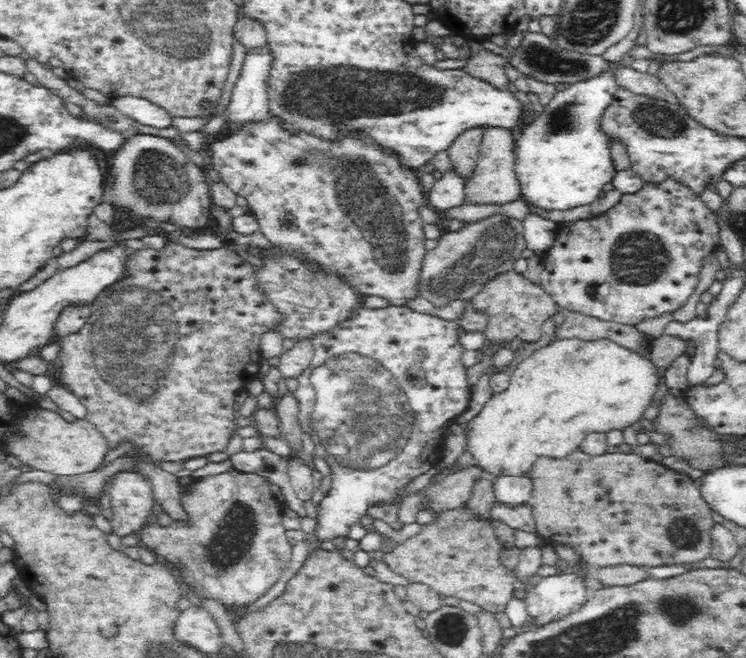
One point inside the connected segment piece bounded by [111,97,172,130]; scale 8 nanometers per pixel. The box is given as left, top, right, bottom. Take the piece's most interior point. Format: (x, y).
(140, 110)

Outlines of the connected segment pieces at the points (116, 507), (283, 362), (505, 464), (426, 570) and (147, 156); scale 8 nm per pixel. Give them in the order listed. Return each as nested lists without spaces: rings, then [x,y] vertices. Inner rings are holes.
[[[130,470],[116,473],[110,480],[110,496],[113,498],[111,503],[114,514],[109,521],[110,534],[113,533],[118,537],[140,534],[148,524],[154,522],[154,513],[157,508],[150,481],[143,474]]]
[[[310,340],[299,341],[279,356],[277,366],[284,379],[297,378],[308,367],[311,367],[314,344],[315,342]]]
[[[562,338],[562,340],[553,340],[550,344],[534,350],[525,360],[515,364],[510,372],[511,380],[506,390],[494,395],[483,404],[482,410],[474,416],[468,424],[466,424],[466,450],[468,454],[474,458],[474,464],[477,468],[481,468],[483,472],[491,474],[495,478],[500,476],[524,476],[528,472],[532,473],[534,466],[540,463],[540,458],[550,458],[550,460],[561,461],[574,452],[579,450],[581,442],[585,436],[590,433],[607,433],[616,428],[623,430],[626,426],[630,426],[642,418],[644,411],[650,406],[652,396],[655,394],[658,387],[658,376],[656,375],[656,366],[647,358],[642,358],[639,354],[634,354],[621,346],[602,340],[598,342],[584,342],[583,340],[575,340],[572,338]]]
[[[466,504],[453,510],[446,510],[436,515],[431,524],[422,525],[420,533],[409,538],[403,544],[397,545],[382,560],[390,569],[402,574],[412,583],[430,587],[442,597],[453,596],[458,600],[458,594],[492,594],[492,590],[508,590],[508,588],[482,588],[486,586],[486,576],[496,572],[492,566],[502,562],[504,572],[500,572],[502,580],[508,582],[510,595],[514,594],[514,574],[510,566],[506,566],[506,554],[510,554],[510,546],[499,540],[493,522],[488,518],[479,518]],[[464,584],[470,590],[462,590]]]
[[[132,134],[112,157],[114,160],[112,160],[113,176],[111,178],[115,182],[110,182],[108,187],[104,183],[104,202],[116,207],[126,207],[130,213],[142,217],[142,220],[156,220],[159,223],[172,222],[191,231],[201,230],[208,226],[212,201],[206,173],[190,161],[174,141],[166,137]]]

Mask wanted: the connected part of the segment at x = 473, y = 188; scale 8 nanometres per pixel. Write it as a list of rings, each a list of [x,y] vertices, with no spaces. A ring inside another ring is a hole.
[[[488,127],[482,138],[479,150],[479,160],[475,162],[472,178],[468,178],[463,202],[466,204],[510,204],[521,198],[520,183],[514,173],[515,163],[515,131],[500,127]]]

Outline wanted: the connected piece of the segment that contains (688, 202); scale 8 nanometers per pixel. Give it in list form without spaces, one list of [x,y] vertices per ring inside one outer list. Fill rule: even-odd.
[[[672,178],[665,179],[660,183],[646,183],[645,186],[634,194],[623,194],[620,200],[606,212],[590,219],[578,219],[571,224],[566,224],[558,228],[558,236],[554,246],[548,250],[548,253],[542,258],[544,264],[540,285],[553,298],[564,312],[576,312],[591,316],[598,321],[616,323],[616,325],[634,326],[640,324],[649,318],[656,318],[668,312],[674,312],[682,308],[690,294],[694,294],[698,282],[700,282],[700,268],[702,260],[711,254],[719,244],[720,239],[720,221],[719,214],[706,206],[702,201],[701,193],[696,193],[689,186],[686,186],[678,180]]]

